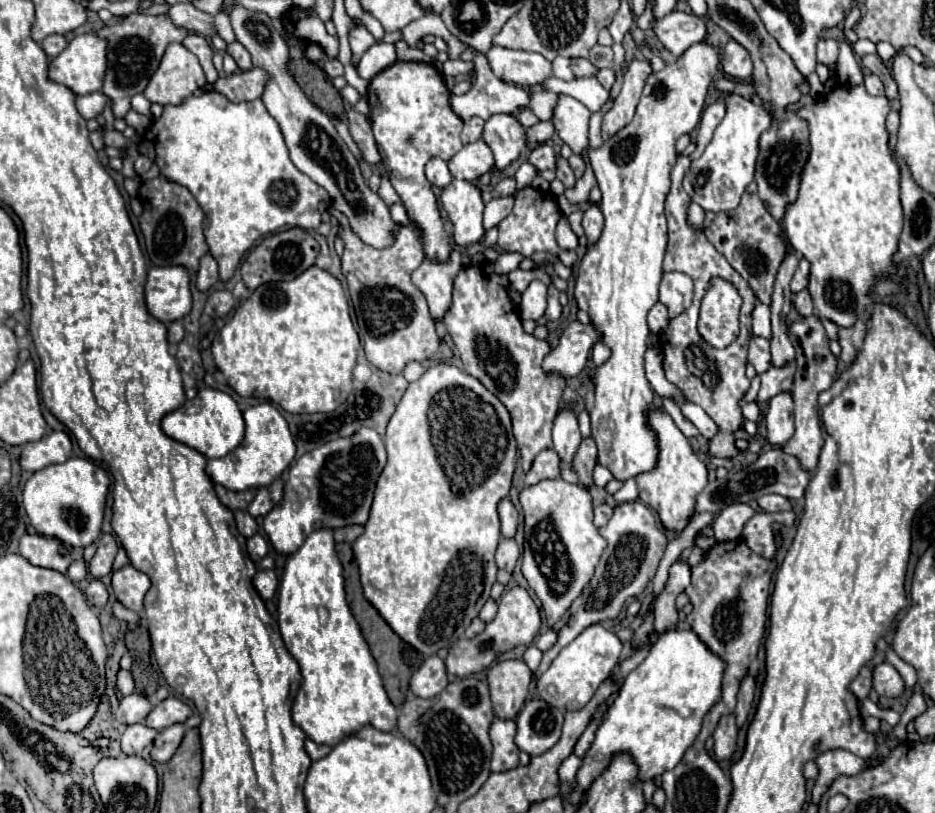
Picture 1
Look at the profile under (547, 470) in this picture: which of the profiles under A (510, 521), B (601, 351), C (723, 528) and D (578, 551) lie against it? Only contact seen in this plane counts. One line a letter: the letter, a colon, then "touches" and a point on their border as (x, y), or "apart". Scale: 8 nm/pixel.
A: apart
B: apart
C: apart
D: touches (540, 480)

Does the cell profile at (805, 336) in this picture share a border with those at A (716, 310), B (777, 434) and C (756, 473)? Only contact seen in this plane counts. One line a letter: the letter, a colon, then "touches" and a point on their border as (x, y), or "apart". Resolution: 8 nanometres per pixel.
A: apart
B: touches (793, 419)
C: touches (796, 459)

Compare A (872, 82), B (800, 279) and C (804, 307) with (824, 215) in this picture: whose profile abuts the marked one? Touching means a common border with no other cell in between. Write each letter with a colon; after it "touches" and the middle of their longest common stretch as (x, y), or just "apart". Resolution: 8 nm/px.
A: touches (870, 93)
B: touches (809, 268)
C: touches (811, 300)

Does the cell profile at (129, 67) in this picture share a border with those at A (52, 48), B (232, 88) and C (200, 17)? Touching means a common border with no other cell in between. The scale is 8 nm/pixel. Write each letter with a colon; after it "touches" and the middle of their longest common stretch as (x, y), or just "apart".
A: apart
B: apart
C: touches (177, 25)

